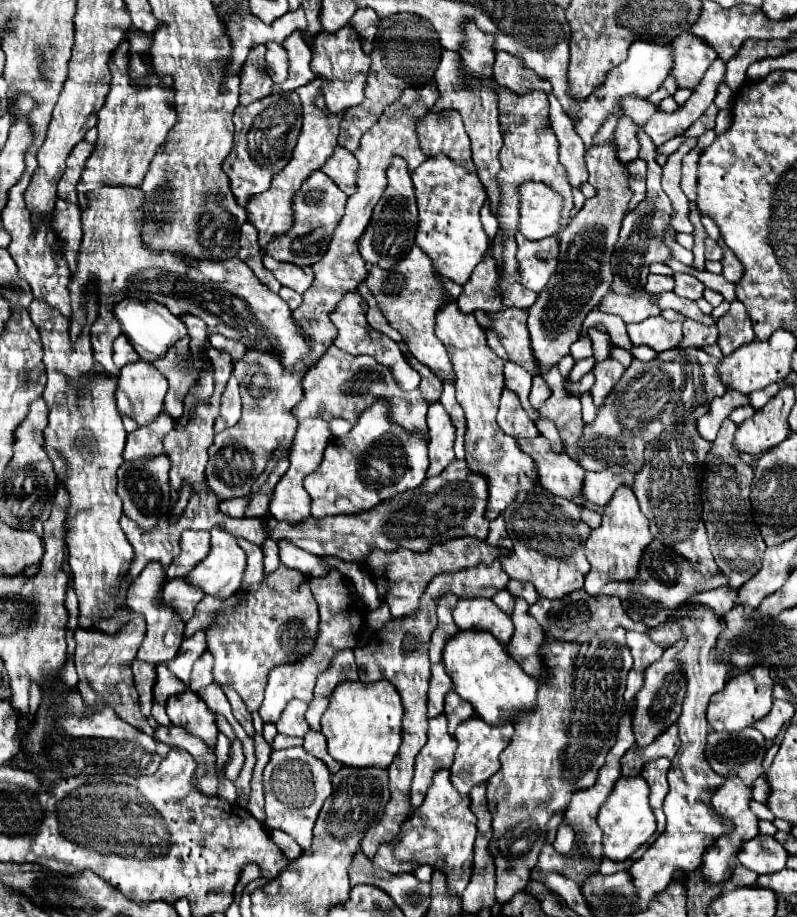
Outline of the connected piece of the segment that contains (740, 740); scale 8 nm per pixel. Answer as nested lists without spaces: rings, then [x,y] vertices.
[[[747,727],[743,731],[711,731],[707,735],[705,759],[719,775],[737,775],[745,785],[753,785],[757,777],[765,773],[763,757],[767,751],[765,737],[755,729]]]

